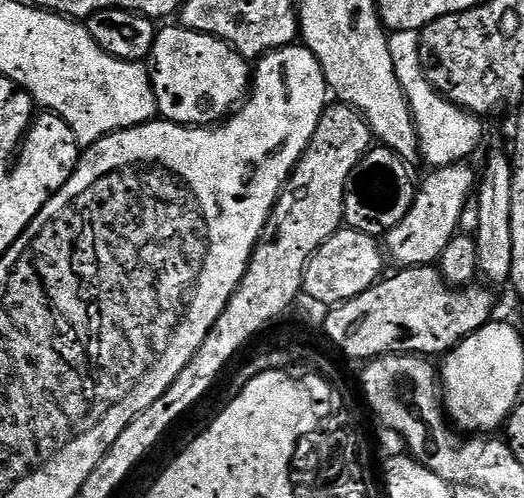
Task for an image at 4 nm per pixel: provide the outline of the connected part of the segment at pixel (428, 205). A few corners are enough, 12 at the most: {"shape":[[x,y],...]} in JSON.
{"shape":[[430,170],[384,236],[396,266],[433,265],[459,233],[479,175]]}

